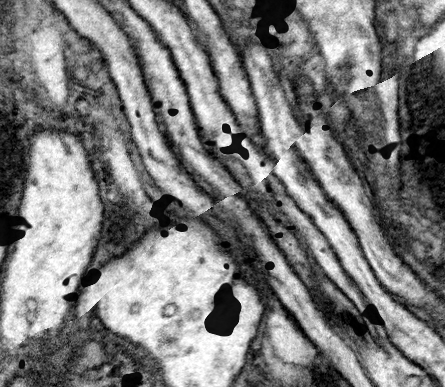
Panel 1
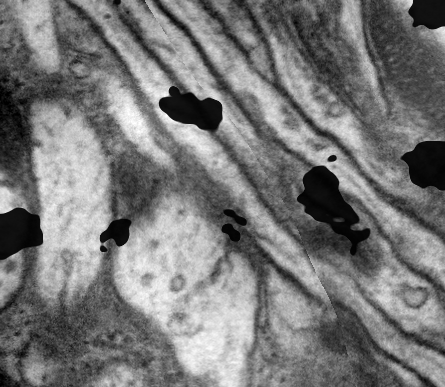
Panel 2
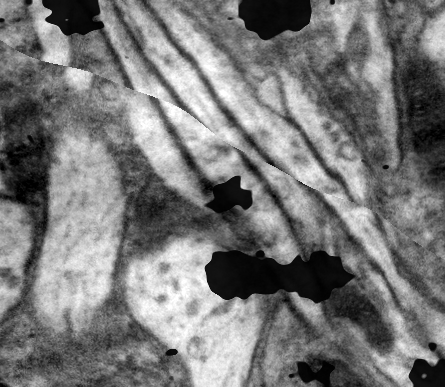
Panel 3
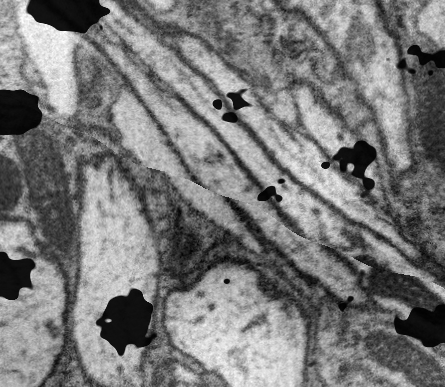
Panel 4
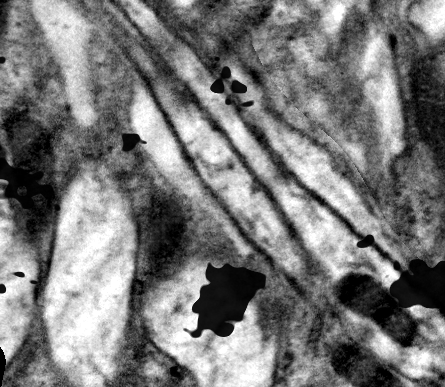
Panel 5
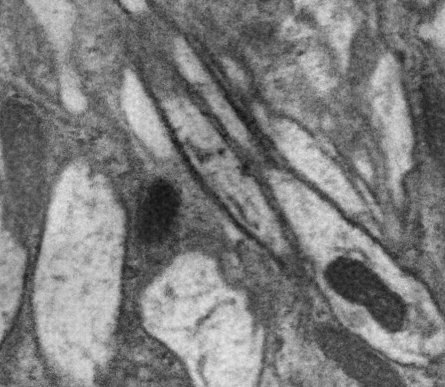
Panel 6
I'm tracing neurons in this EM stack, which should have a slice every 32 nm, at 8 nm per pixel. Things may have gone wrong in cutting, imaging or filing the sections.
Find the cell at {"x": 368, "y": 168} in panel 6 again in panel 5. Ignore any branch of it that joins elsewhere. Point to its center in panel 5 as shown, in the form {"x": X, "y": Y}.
{"x": 347, "y": 140}

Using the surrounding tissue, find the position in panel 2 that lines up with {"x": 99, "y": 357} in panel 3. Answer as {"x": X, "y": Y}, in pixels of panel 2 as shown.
{"x": 87, "y": 339}

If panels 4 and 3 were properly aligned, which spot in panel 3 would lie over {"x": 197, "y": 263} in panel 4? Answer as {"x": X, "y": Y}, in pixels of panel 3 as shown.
{"x": 162, "y": 233}

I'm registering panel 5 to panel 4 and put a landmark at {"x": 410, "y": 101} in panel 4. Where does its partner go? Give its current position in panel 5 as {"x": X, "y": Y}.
{"x": 405, "y": 84}

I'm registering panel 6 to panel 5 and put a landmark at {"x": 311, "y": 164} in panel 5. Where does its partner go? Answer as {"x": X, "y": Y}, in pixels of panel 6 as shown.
{"x": 301, "y": 149}

